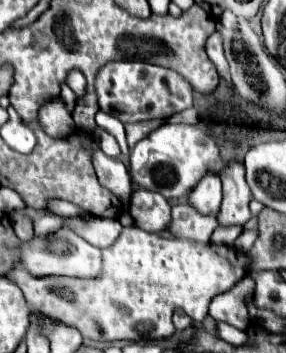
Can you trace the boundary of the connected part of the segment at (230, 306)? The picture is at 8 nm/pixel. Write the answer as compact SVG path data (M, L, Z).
M244 277L238 281L230 291L216 295L210 303L210 315L214 321L228 323L240 331L246 331L250 327L248 311L246 311L246 299L252 295L252 277Z

